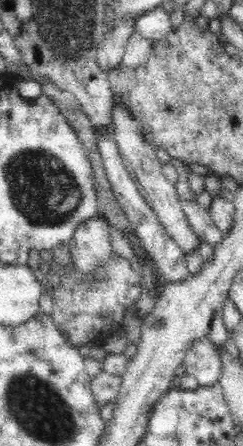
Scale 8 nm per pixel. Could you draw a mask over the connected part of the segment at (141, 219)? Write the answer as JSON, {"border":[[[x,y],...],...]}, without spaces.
{"border":[[[105,139],[99,142],[98,147],[101,153],[101,158],[105,164],[107,179],[111,184],[113,194],[117,199],[117,203],[123,209],[123,212],[129,218],[129,221],[134,227],[134,231],[138,233],[143,245],[149,250],[150,256],[155,260],[161,276],[165,278],[168,283],[183,283],[187,277],[190,277],[187,265],[186,255],[181,252],[179,246],[173,241],[173,238],[165,231],[161,222],[157,220],[155,213],[151,207],[145,202],[145,199],[139,194],[139,190],[135,183],[131,180],[127,169],[122,163],[118,146],[114,139]]]}

